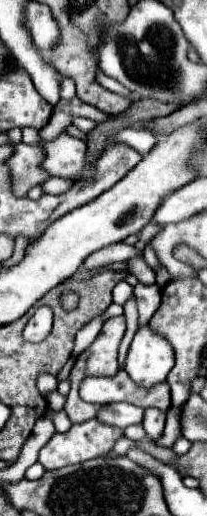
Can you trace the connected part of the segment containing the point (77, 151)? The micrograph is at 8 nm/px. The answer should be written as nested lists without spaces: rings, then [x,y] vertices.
[[[23,128],[23,142],[25,144],[35,144],[45,150],[45,160],[43,160],[43,170],[49,176],[91,176],[93,168],[85,168],[83,156],[85,156],[85,140],[69,136],[67,132],[59,134],[55,140],[45,142],[41,140],[39,132],[35,128]]]

